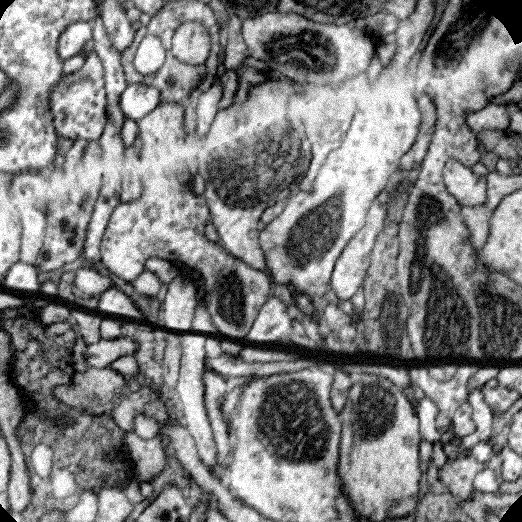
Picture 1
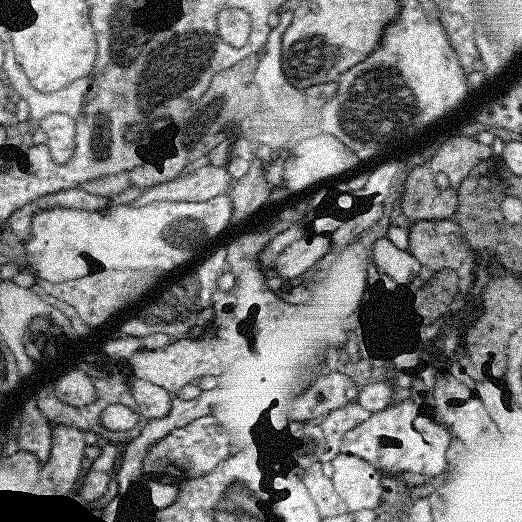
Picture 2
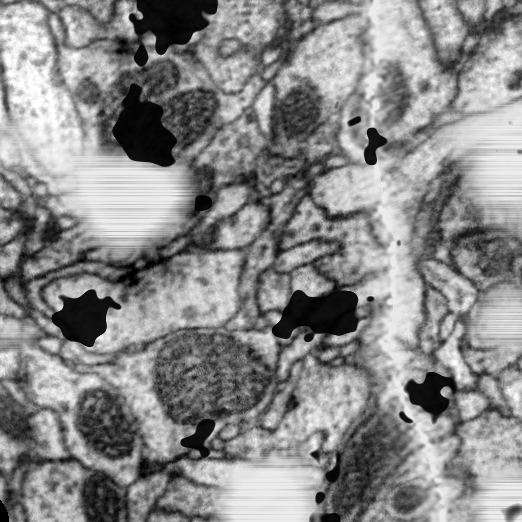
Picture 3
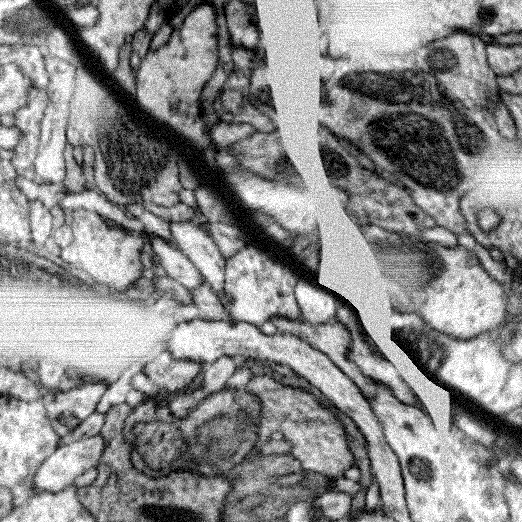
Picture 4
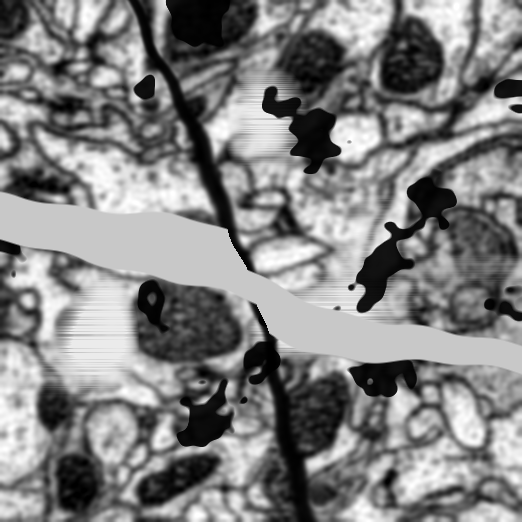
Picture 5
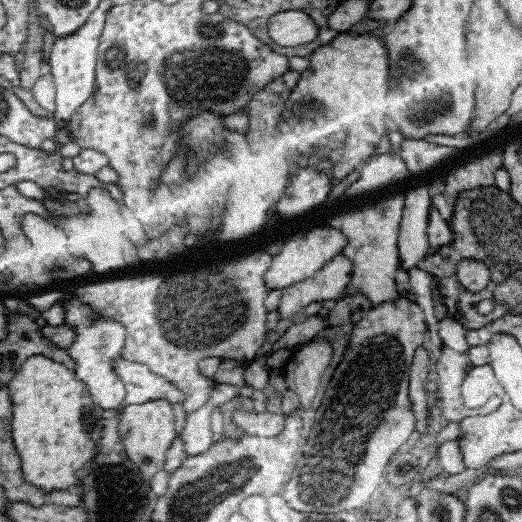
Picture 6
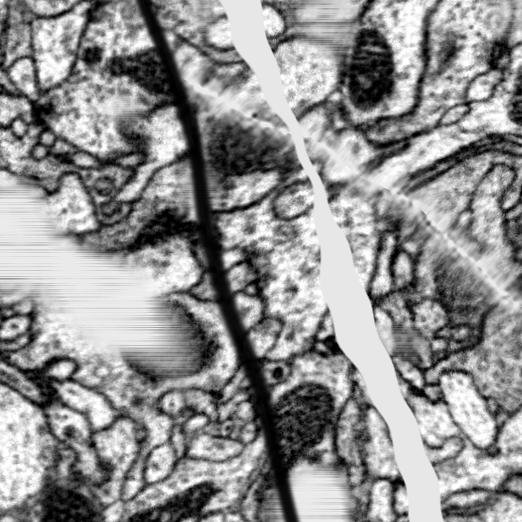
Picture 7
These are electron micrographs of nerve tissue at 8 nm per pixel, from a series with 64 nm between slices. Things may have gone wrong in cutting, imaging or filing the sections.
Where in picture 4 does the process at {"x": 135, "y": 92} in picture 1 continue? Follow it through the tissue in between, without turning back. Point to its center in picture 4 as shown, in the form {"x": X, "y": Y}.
{"x": 49, "y": 159}

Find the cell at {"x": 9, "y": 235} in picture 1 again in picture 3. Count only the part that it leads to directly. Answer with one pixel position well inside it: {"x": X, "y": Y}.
{"x": 495, "y": 450}

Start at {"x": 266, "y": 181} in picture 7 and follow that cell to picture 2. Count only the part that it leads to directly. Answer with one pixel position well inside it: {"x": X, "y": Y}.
{"x": 208, "y": 183}

